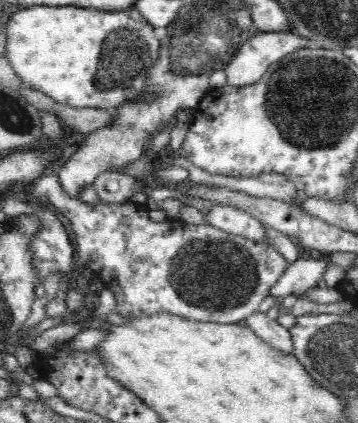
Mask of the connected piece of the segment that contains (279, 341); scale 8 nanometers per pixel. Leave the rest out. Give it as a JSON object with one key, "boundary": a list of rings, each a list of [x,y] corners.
{"boundary":[[[257,312],[249,316],[246,326],[264,342],[283,354],[294,354],[294,343],[290,331],[277,320],[271,320],[265,313]]]}

